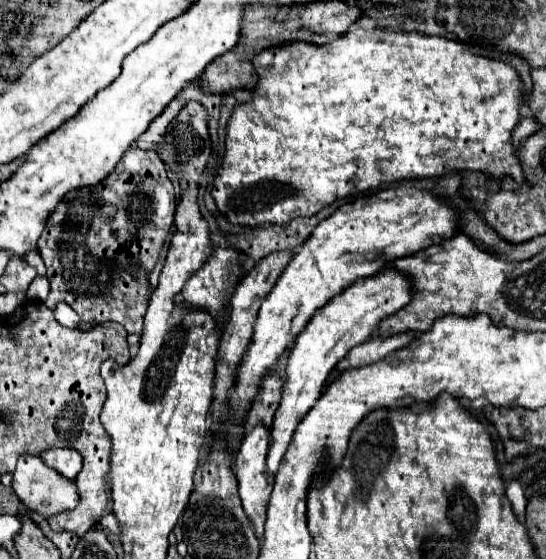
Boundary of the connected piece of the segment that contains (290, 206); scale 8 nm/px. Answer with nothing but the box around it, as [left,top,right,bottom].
[211,32,525,226]

